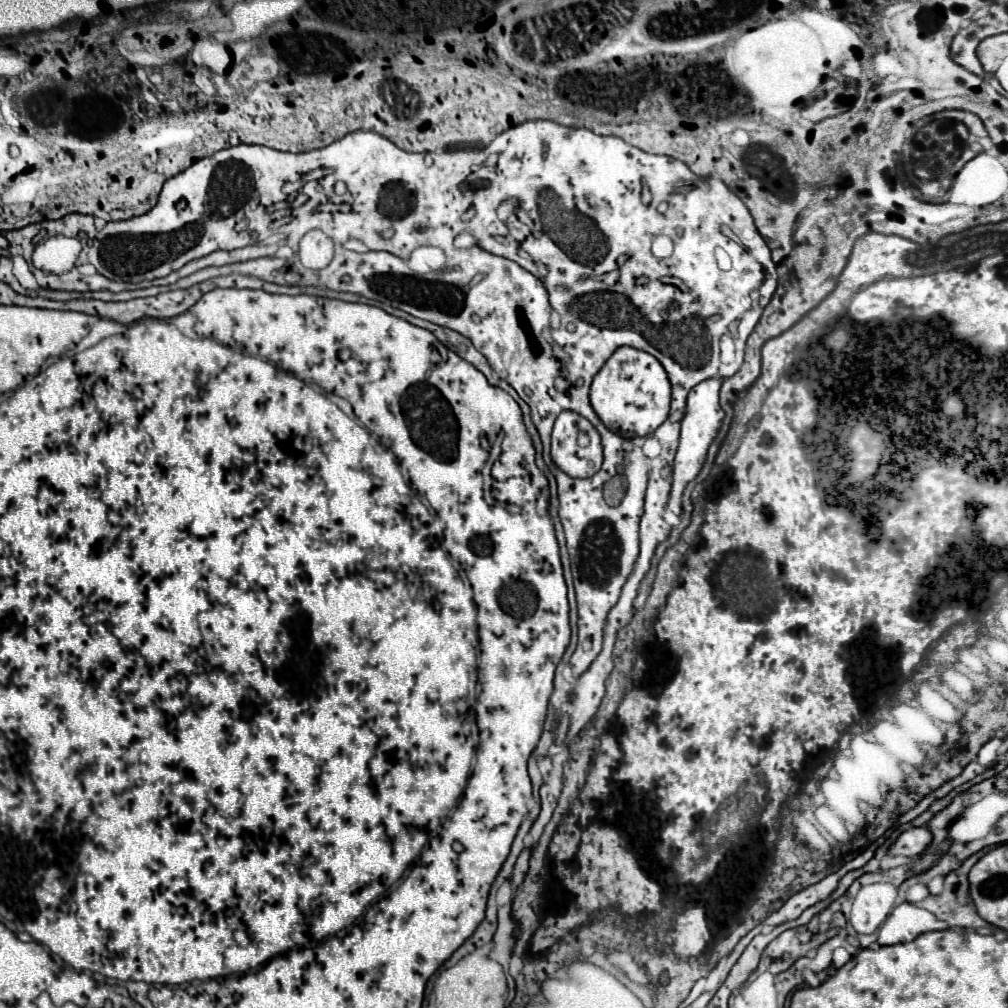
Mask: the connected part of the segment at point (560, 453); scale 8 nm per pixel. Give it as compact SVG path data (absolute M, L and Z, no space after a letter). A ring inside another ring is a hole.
M562 412L556 418L552 432L552 460L572 478L592 478L602 468L600 434L586 418L572 412ZM580 432L590 438L588 446L578 444Z

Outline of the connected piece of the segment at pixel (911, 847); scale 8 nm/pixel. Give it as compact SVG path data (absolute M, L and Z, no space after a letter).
M926 826L922 828L912 828L906 830L896 844L890 848L890 854L900 854L900 856L908 856L908 858L918 858L924 854L924 850L932 844L932 834L930 830L926 830Z

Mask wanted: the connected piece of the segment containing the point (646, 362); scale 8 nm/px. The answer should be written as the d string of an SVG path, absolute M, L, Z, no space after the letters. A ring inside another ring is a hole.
M622 346L618 348L594 376L590 386L590 402L604 426L622 438L652 434L670 412L672 386L664 366L648 352Z

